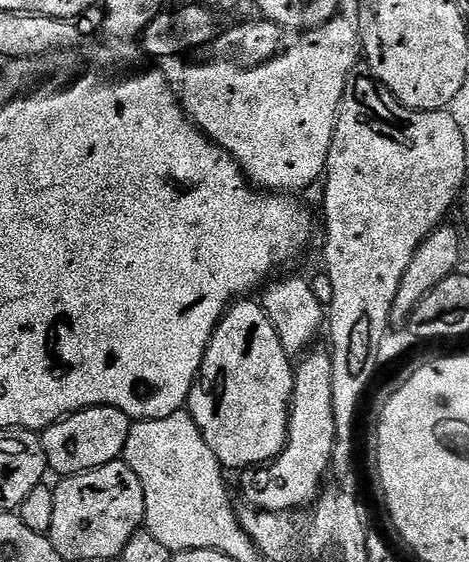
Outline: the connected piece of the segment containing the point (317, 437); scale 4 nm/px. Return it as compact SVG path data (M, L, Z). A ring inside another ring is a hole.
M315 348L297 362L290 400L290 426L282 454L273 461L241 470L247 506L268 513L302 511L313 506L323 492L322 476L332 469L336 443L336 415L332 415L332 359L325 348Z

